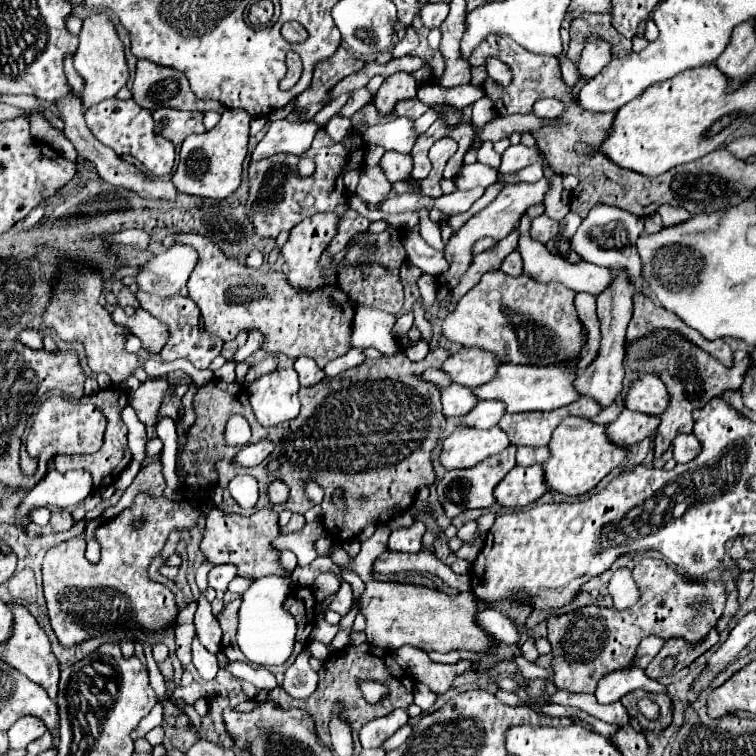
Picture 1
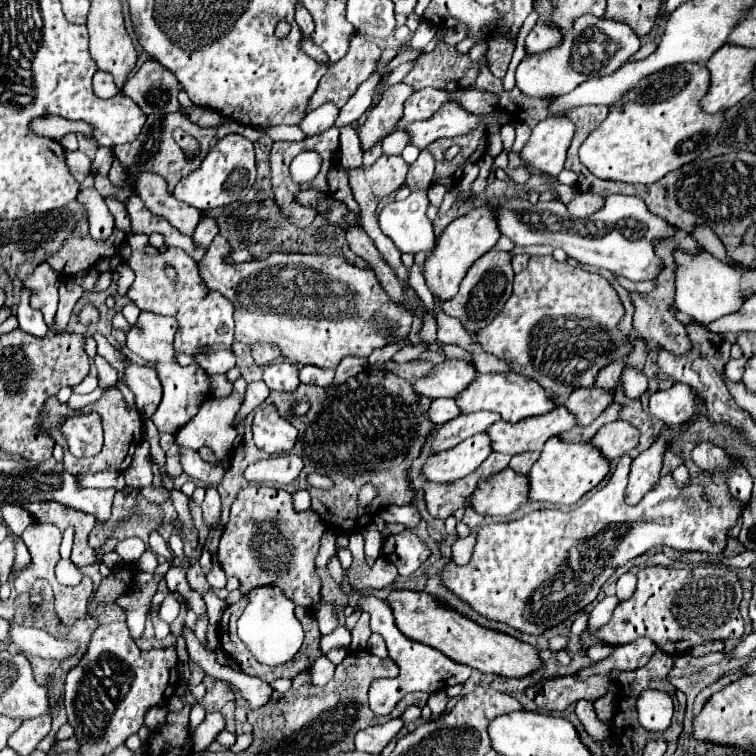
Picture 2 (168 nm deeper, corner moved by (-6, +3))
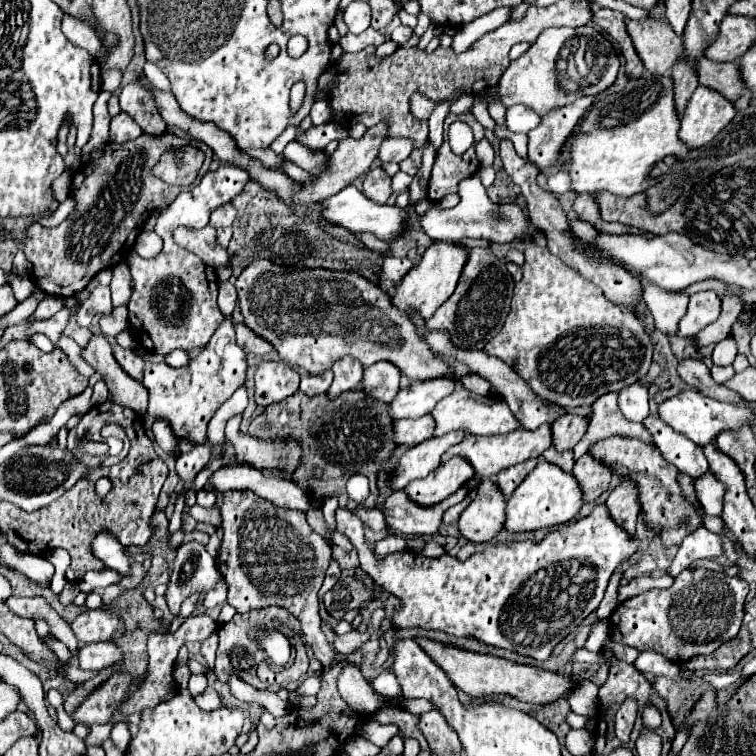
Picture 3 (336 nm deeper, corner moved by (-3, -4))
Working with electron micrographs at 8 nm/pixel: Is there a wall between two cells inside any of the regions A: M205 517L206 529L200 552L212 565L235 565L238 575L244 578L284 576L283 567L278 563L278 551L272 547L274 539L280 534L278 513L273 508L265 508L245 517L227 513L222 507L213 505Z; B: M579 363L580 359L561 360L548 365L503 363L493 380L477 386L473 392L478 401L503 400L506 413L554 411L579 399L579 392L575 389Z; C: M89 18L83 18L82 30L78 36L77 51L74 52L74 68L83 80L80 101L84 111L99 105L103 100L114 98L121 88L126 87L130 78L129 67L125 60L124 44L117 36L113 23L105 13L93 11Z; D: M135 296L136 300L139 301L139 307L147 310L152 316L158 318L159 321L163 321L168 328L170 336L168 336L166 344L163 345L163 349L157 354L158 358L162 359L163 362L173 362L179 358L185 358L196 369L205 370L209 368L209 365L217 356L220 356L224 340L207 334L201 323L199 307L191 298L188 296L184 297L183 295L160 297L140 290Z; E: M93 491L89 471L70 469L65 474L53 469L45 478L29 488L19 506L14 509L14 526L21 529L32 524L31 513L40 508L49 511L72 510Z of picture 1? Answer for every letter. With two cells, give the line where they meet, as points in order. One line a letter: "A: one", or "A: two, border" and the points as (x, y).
A: one
B: one
C: one
D: one
E: one

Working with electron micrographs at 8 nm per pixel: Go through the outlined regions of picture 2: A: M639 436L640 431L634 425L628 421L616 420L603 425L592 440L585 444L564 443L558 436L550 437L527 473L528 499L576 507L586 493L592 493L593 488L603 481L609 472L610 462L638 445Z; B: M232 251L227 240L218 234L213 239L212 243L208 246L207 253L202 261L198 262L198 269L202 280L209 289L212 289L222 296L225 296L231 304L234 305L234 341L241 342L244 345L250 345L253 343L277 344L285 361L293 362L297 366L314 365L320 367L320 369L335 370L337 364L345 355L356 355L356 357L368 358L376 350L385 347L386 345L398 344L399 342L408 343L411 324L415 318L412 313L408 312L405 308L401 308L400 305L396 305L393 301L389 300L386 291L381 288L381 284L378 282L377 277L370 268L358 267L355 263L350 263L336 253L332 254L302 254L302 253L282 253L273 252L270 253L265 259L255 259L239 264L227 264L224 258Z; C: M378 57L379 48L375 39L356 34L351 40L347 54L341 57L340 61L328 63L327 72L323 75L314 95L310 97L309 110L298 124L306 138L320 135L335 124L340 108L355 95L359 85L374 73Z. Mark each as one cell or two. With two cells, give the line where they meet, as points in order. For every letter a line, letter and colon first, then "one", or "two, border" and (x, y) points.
A: two, border (592, 440), (591, 443), (609, 462)
B: one
C: two, border (340, 107), (331, 101), (325, 101), (309, 109)

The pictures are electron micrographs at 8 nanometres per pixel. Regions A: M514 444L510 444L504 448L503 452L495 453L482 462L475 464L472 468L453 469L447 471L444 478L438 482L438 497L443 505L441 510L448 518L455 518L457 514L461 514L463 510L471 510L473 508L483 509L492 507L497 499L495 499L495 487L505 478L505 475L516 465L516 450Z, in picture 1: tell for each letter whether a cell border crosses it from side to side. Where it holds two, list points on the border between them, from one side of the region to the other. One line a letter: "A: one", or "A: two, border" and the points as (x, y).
A: one

